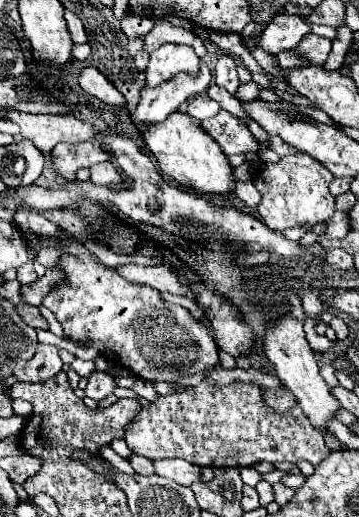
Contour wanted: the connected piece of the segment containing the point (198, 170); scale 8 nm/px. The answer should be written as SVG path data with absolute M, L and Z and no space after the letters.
M173 112L167 116L167 122L143 124L141 134L151 154L157 158L161 172L175 178L181 186L215 194L229 194L233 190L233 168L225 154L219 150L219 144L201 128L199 120L183 112Z

